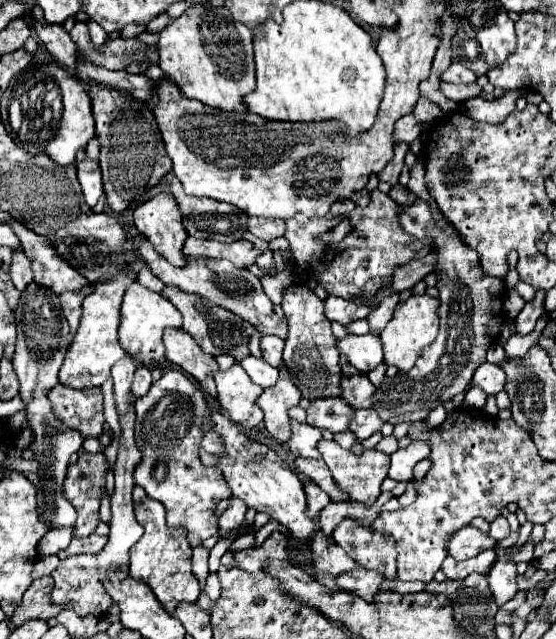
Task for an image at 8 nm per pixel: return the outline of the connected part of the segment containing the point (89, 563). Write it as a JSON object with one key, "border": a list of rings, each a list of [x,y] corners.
{"border":[[[129,393],[129,413],[125,413],[125,421],[121,423],[121,437],[119,437],[119,455],[117,461],[113,465],[113,473],[115,473],[115,493],[111,497],[111,529],[109,529],[109,541],[107,545],[101,549],[101,553],[97,555],[87,555],[87,557],[67,557],[59,563],[59,567],[51,573],[55,579],[55,589],[51,593],[51,601],[55,605],[65,605],[75,609],[81,617],[85,615],[95,615],[95,617],[103,617],[107,613],[107,609],[111,607],[113,599],[107,595],[101,577],[105,577],[109,571],[113,569],[125,569],[129,565],[129,547],[133,543],[139,541],[139,537],[143,535],[141,525],[137,523],[135,515],[133,515],[133,499],[131,499],[131,491],[135,487],[133,481],[133,471],[137,467],[137,463],[141,461],[141,451],[137,449],[133,431],[135,431],[135,405],[137,397],[133,397]]]}

